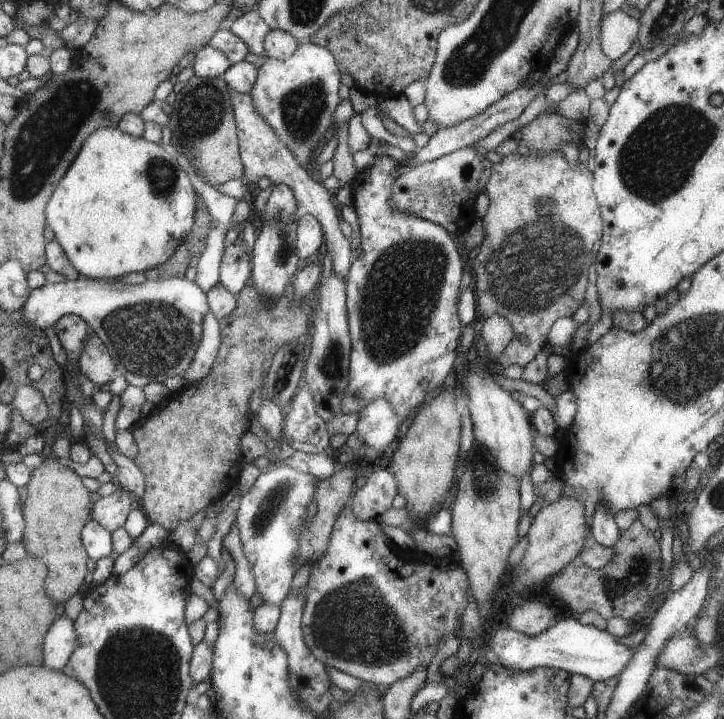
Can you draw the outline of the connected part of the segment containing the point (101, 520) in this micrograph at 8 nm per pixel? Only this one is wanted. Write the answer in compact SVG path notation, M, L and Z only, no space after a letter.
M118 487L112 494L95 501L91 508L91 518L105 530L113 532L123 526L135 503L130 493Z

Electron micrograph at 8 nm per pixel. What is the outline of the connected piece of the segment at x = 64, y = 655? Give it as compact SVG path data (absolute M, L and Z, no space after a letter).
M64 614L57 617L42 642L43 666L61 671L71 653L76 649L73 622Z

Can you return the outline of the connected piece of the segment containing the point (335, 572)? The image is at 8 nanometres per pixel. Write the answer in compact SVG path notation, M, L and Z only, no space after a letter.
M345 506L338 512L338 518L335 519L333 530L330 534L330 542L327 543L326 550L320 554L316 563L310 568L308 581L306 583L306 595L304 598L304 607L302 608L302 635L304 643L307 645L308 651L325 666L331 666L339 672L345 672L349 676L354 676L373 686L383 684L389 687L390 684L398 680L405 679L417 671L419 667L425 667L429 664L431 656L437 650L437 642L441 636L445 634L453 634L459 624L461 624L461 614L465 608L465 590L469 588L469 580L465 570L461 570L457 564L451 562L449 555L446 557L429 557L423 553L419 553L415 548L405 552L401 548L388 539L383 533L379 524L375 521L356 519L354 512Z

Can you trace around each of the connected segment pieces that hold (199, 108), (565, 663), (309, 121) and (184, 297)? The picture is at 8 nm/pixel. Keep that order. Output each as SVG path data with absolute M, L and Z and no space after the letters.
M194 74L187 81L179 84L178 87L176 87L175 89L175 93L176 93L175 100L171 104L173 109L171 110L171 113L168 114L169 120L168 123L166 124L167 128L169 128L171 132L171 139L177 138L177 142L179 143L177 144L177 147L173 145L171 142L169 143L169 147L170 149L173 150L173 153L174 154L182 153L189 161L189 163L191 164L195 172L198 172L195 169L195 165L196 165L197 168L199 168L199 172L201 172L202 176L204 176L203 182L209 181L209 182L217 182L219 184L222 182L227 182L227 180L241 179L244 168L242 165L242 160L239 160L240 150L238 147L237 120L235 120L234 108L232 107L232 100L231 100L230 92L228 91L228 87L226 86L226 82L221 77L211 77L207 79L205 77L198 77L197 75Z
M571 614L562 615L553 626L533 636L512 631L507 626L499 628L487 646L493 649L501 665L512 669L528 671L535 667L551 667L572 675L581 674L593 681L618 675L635 652L635 648L617 642L609 632L580 624Z
M300 41L297 48L285 59L267 57L258 66L256 79L248 92L255 112L267 123L295 160L305 168L311 162L311 152L329 130L338 106L337 86L339 72L334 55L326 48L306 41Z
M79 276L72 281L45 283L30 291L22 306L22 319L28 327L44 332L46 328L53 327L63 315L80 316L103 343L104 349L114 362L115 374L123 376L128 384L142 388L155 380L163 383L170 377L181 377L193 358L202 335L201 321L208 310L206 293L195 281L189 281L184 276L165 280L146 278L139 284Z

